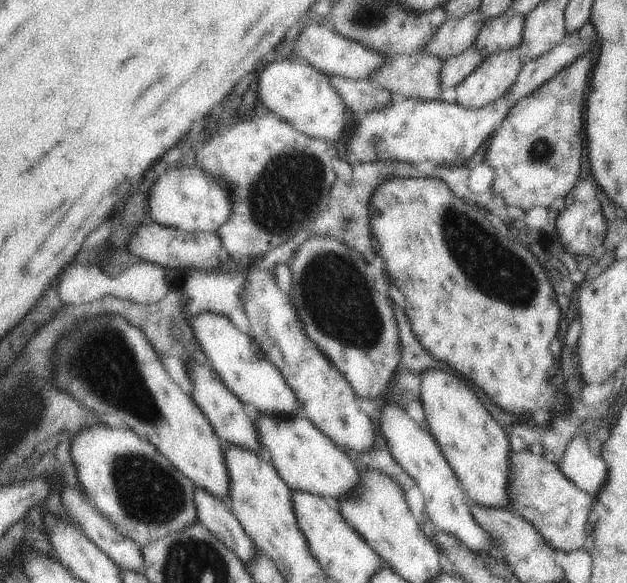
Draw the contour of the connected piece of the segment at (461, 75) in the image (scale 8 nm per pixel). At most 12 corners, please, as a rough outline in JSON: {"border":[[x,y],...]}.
{"border":[[472,46],[445,60],[442,90],[459,86],[486,58]]}

